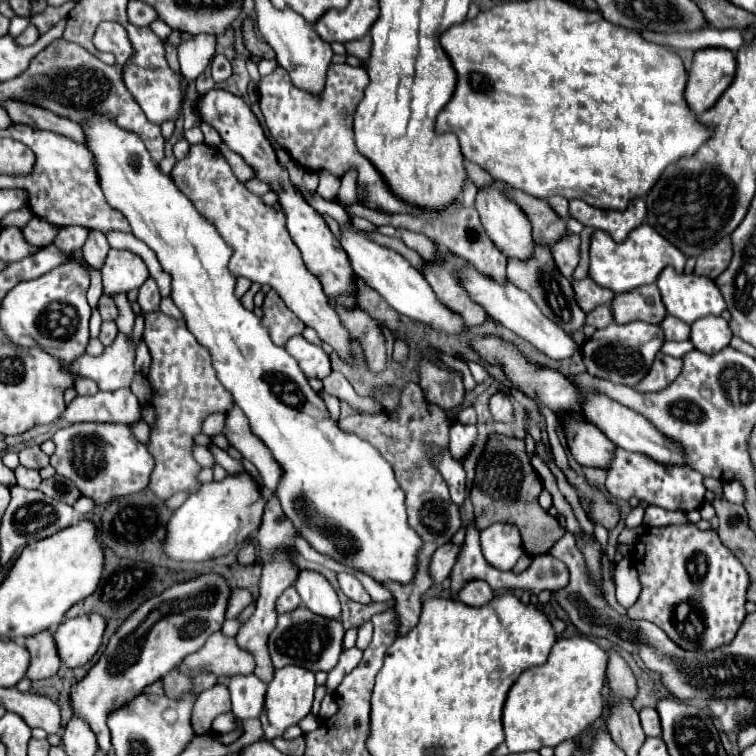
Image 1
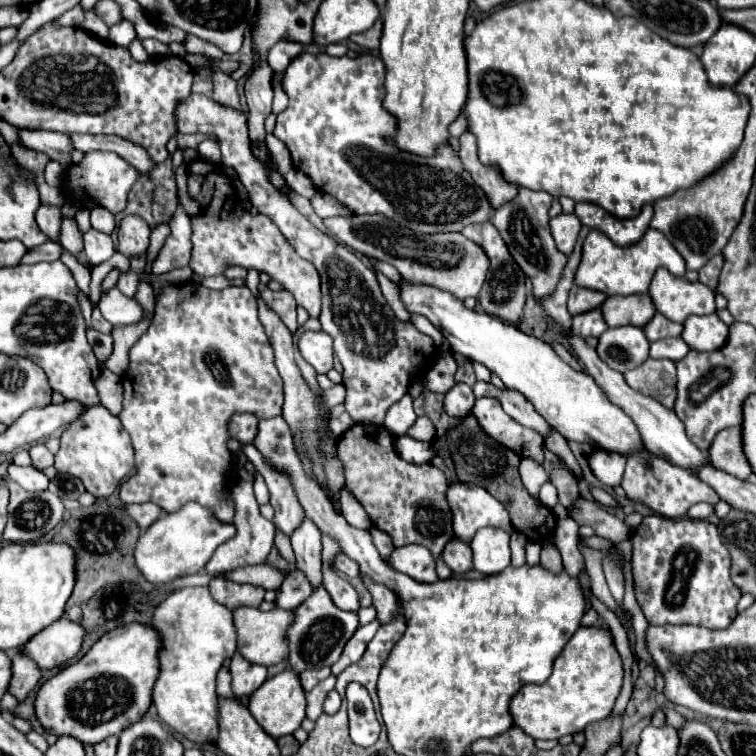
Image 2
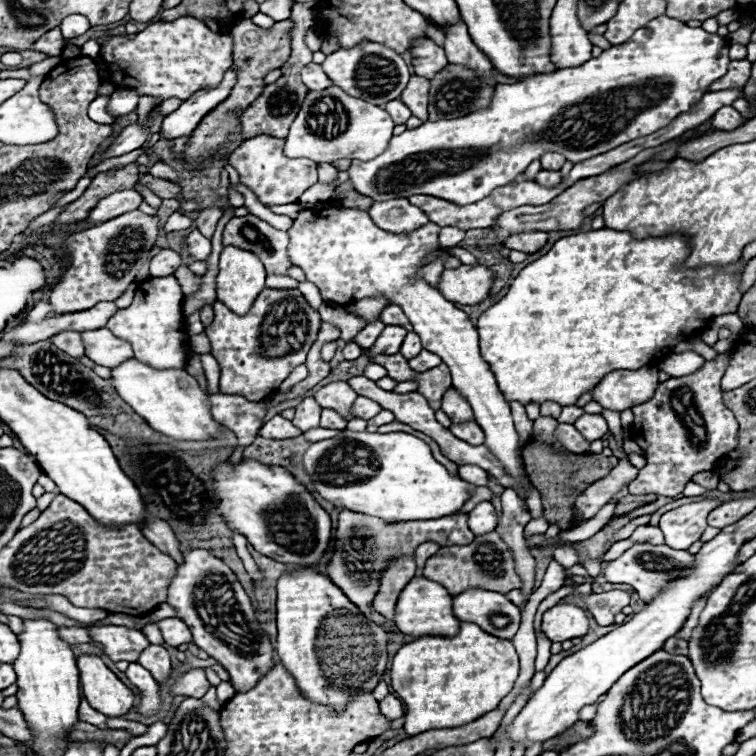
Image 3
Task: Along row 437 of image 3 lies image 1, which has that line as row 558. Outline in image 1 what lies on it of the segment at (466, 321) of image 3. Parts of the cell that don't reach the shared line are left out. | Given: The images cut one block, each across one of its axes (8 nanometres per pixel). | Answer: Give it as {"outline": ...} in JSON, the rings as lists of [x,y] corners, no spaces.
{"outline":[[[496,522],[480,532],[482,554],[498,570],[512,570],[524,554],[520,532],[514,524]]]}

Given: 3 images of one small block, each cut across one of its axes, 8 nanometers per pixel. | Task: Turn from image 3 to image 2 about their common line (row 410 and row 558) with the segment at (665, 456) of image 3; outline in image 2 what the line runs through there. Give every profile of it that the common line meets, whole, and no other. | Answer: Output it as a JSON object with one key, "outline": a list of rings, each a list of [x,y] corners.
{"outline":[[[658,514],[646,516],[632,534],[632,564],[634,564],[634,592],[648,624],[692,624],[710,630],[722,630],[732,624],[738,610],[740,590],[730,578],[730,554],[720,540],[718,528],[708,520],[672,520]]]}

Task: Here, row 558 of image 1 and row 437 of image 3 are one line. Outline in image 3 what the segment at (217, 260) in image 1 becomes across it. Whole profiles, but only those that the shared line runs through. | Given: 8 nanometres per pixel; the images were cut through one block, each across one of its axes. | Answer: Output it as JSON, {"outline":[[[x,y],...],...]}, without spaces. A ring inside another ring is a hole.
{"outline":[[[344,430],[342,436],[320,440],[310,444],[310,448],[304,454],[304,470],[310,474],[316,492],[330,500],[336,508],[348,508],[354,512],[362,512],[368,516],[382,518],[386,522],[412,522],[412,520],[436,520],[442,516],[452,516],[454,512],[460,512],[462,504],[474,494],[474,484],[462,480],[460,476],[452,476],[440,462],[434,460],[430,446],[406,432],[388,432],[392,436],[376,436],[380,432],[350,432]],[[346,442],[356,442],[358,446],[368,448],[374,458],[380,462],[374,476],[368,480],[348,482],[346,486],[332,486],[324,484],[318,476],[318,464],[320,460],[332,452],[338,446],[344,446]]]}

